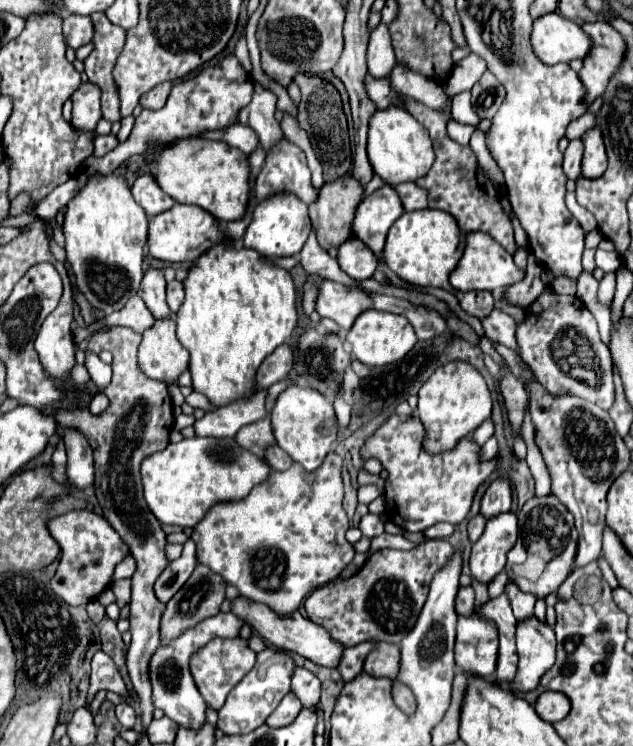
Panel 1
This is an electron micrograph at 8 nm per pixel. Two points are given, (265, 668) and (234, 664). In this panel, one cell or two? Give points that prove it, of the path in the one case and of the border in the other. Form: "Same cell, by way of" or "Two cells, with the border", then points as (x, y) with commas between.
Two cells, with the border (218, 711), (226, 703), (228, 694), (254, 668), (257, 653)

